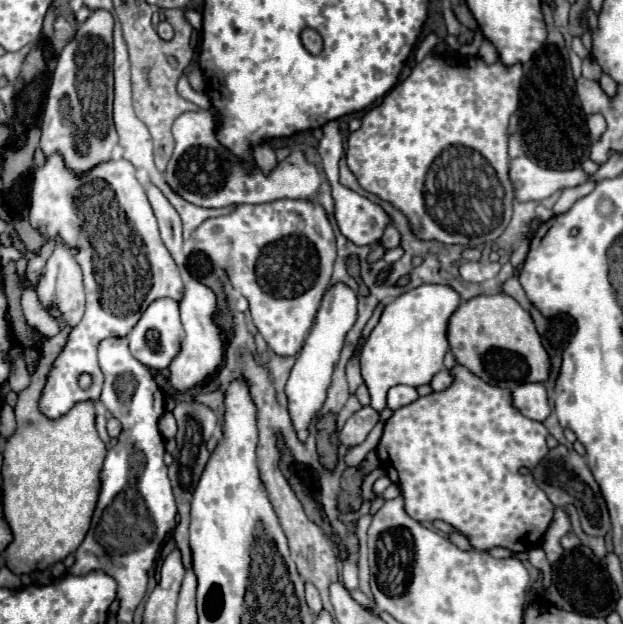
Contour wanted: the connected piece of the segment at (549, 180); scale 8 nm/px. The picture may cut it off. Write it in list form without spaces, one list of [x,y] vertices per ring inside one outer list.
[[[518,156],[510,160],[510,172],[508,172],[512,186],[514,186],[514,198],[518,202],[528,200],[544,200],[546,196],[552,196],[558,190],[578,186],[588,180],[588,174],[584,170],[548,170],[538,166],[526,156]]]

